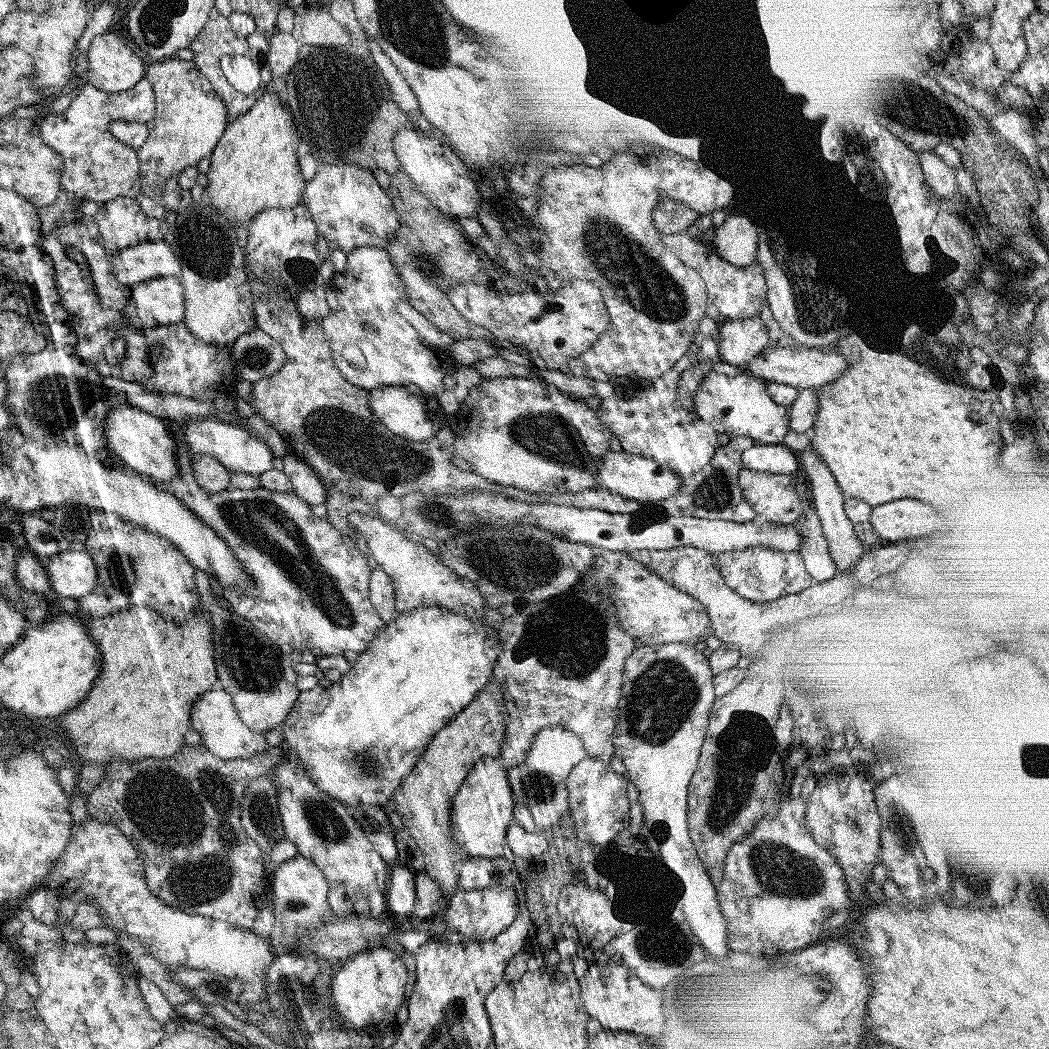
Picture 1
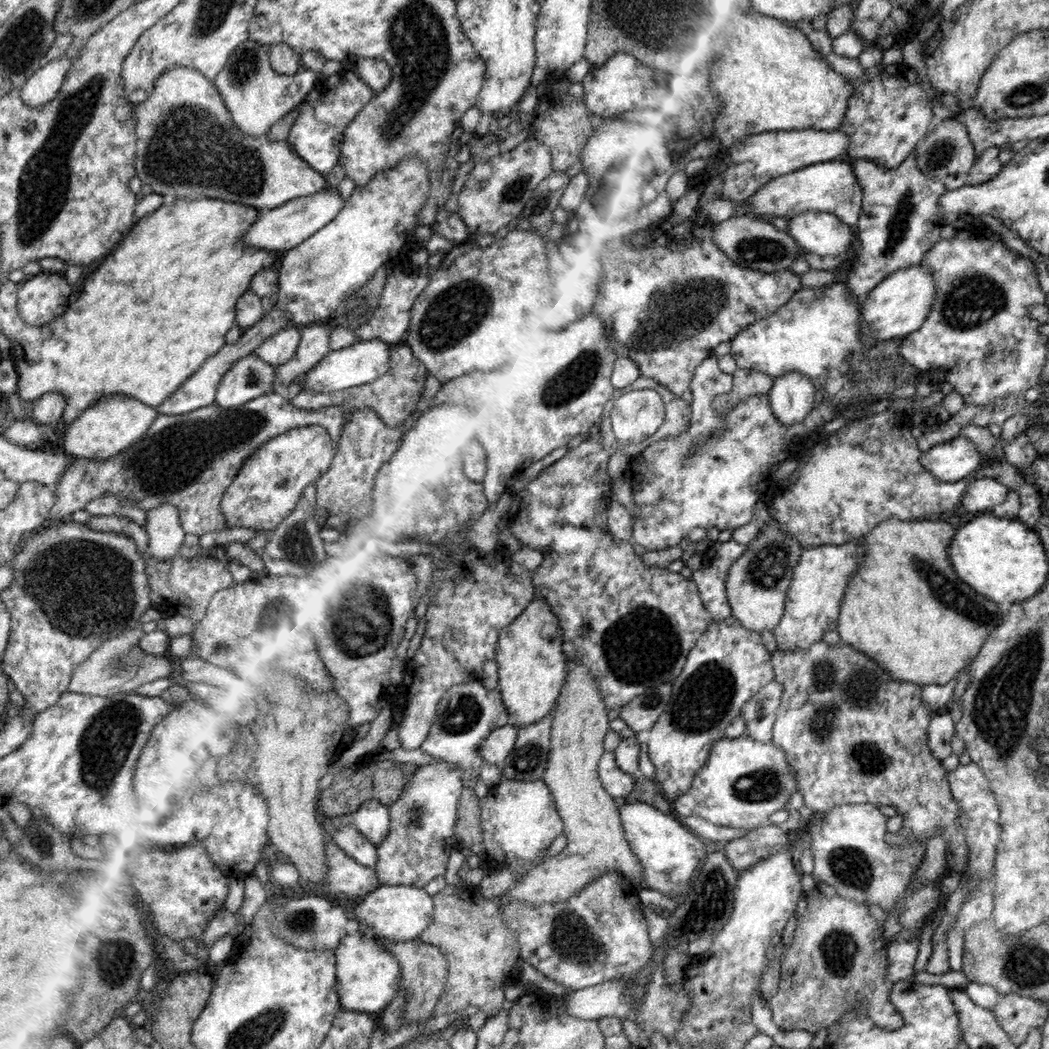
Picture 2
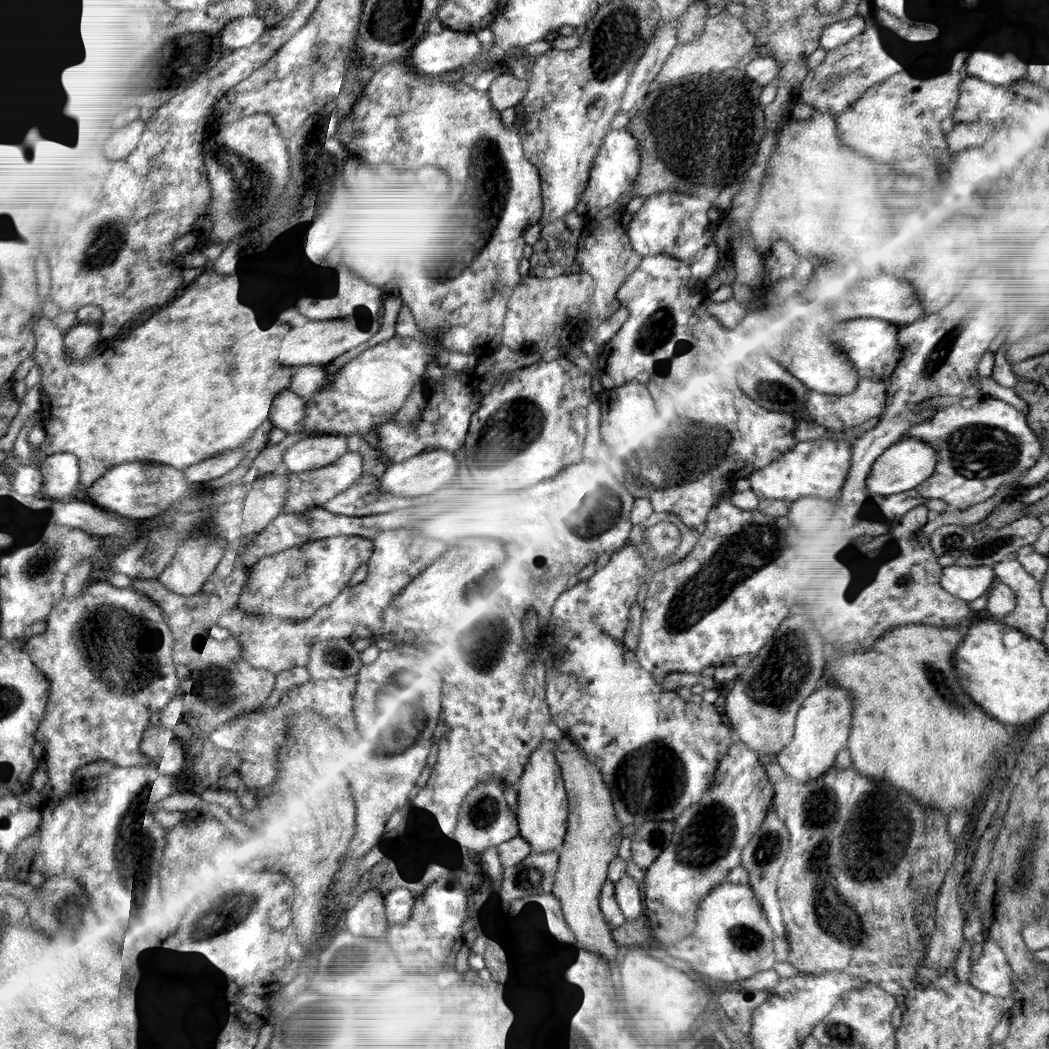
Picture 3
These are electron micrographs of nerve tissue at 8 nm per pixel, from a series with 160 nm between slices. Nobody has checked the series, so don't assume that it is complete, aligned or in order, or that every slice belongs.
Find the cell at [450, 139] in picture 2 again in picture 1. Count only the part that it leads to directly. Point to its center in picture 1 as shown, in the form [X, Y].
[599, 235]

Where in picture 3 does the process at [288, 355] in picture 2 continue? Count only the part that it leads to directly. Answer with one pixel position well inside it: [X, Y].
[314, 451]

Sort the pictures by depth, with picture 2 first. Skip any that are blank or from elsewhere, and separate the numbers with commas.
2, 3, 1

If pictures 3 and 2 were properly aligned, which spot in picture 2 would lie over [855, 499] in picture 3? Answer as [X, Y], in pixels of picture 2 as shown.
[837, 360]

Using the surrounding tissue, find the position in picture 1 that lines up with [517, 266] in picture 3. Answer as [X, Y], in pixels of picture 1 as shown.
[561, 290]

